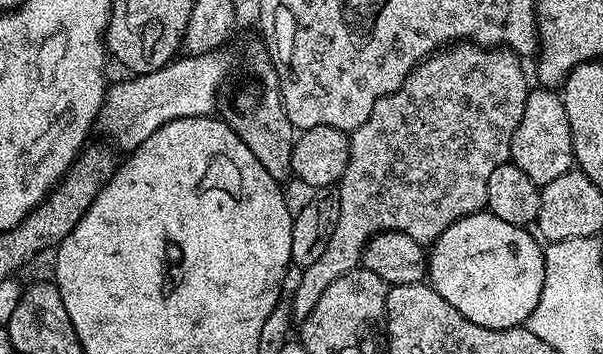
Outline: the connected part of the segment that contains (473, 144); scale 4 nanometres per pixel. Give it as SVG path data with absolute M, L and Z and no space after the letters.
M457 41L452 45L432 54L428 59L417 65L403 81L399 89L395 89L390 95L384 95L379 101L375 101L375 109L371 109L371 117L359 129L355 129L349 135L349 160L347 169L343 173L341 182L336 184L335 190L339 197L339 217L335 229L331 233L331 241L327 241L327 249L319 257L319 261L314 261L312 265L307 265L300 272L301 280L297 283L297 288L293 291L291 302L293 304L293 318L300 321L311 313L319 297L323 297L323 292L331 281L339 281L348 271L358 270L361 262L361 254L365 252L365 247L381 231L398 231L407 233L407 237L415 237L423 245L431 245L445 232L448 227L455 225L468 215L474 215L477 211L486 210L487 207L487 181L491 181L491 173L499 169L499 165L510 162L509 150L515 129L523 117L523 105L527 105L527 97L531 90L531 84L525 80L525 71L521 68L522 60L508 49L490 49L478 47L476 43L468 41Z

